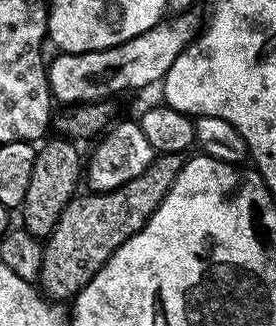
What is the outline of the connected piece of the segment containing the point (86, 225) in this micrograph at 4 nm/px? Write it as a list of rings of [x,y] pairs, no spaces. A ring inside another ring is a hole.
[[[159,154],[136,180],[128,180],[128,184],[120,184],[112,192],[85,192],[71,198],[42,247],[42,267],[37,281],[41,293],[55,303],[77,298],[116,248],[144,228],[152,212],[168,196],[172,184],[176,184],[176,176],[180,176],[185,163],[186,158],[181,154]]]

